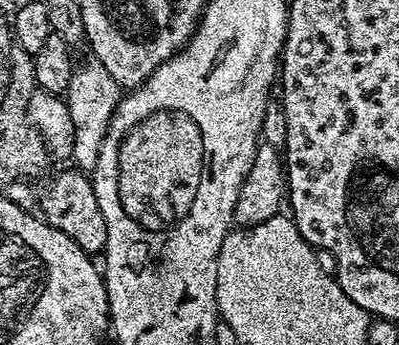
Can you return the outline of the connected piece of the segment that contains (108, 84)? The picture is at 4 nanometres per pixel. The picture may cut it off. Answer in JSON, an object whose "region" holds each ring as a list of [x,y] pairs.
{"region":[[[92,57],[86,59],[86,63],[78,62],[74,66],[73,76],[63,98],[71,113],[71,125],[75,125],[72,162],[77,162],[74,164],[80,170],[89,173],[97,164],[101,142],[109,129],[109,123],[116,113],[118,104],[123,98],[123,89],[117,84],[115,77],[111,77],[111,73],[107,73],[107,69],[103,69],[103,65],[98,59]]]}

